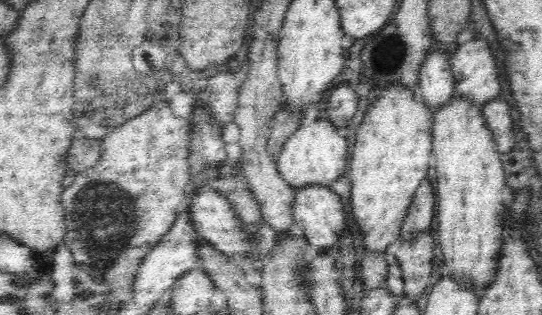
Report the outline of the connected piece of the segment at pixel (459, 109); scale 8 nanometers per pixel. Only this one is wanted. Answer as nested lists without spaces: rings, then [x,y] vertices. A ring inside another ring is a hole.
[[[432,36],[432,46],[420,68],[419,94],[434,118],[431,128],[433,156],[436,157],[437,178],[434,180],[439,220],[438,241],[444,254],[444,268],[454,280],[468,281],[480,298],[495,280],[498,252],[504,224],[502,189],[506,178],[500,153],[481,111],[455,92],[451,59],[445,48]]]

